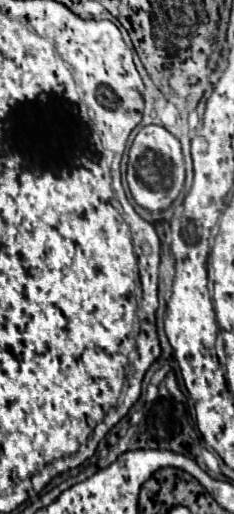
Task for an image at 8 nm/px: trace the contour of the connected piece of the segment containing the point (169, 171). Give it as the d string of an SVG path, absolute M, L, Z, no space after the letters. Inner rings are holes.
M144 126L136 134L128 152L126 180L136 204L150 212L166 210L178 198L184 186L184 156L180 142L162 126Z

